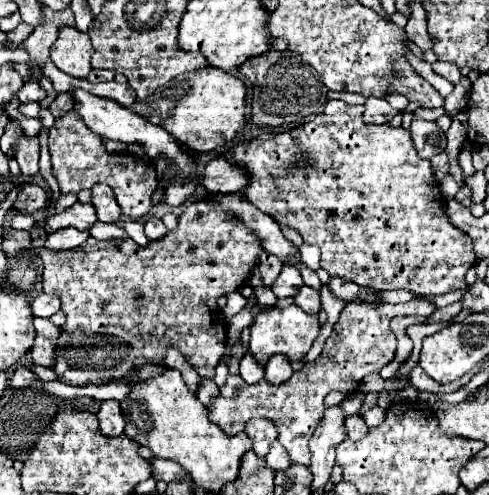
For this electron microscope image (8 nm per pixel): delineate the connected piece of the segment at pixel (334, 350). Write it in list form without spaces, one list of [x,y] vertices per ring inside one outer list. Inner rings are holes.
[[[416,296],[412,298],[410,302],[404,302],[404,304],[366,304],[366,302],[350,302],[344,306],[338,322],[334,324],[332,328],[332,334],[330,338],[326,340],[324,344],[324,350],[322,354],[314,360],[314,362],[308,362],[304,364],[302,370],[294,372],[292,378],[280,386],[272,386],[268,384],[266,380],[260,380],[258,384],[252,384],[248,386],[240,376],[228,376],[226,384],[220,388],[220,396],[216,398],[216,402],[212,406],[208,406],[210,410],[210,418],[212,422],[216,422],[226,434],[232,434],[236,436],[238,432],[244,432],[246,424],[250,418],[256,418],[256,416],[262,416],[262,418],[268,418],[276,428],[278,428],[278,442],[288,450],[290,454],[290,460],[294,464],[304,464],[308,466],[310,464],[310,450],[308,450],[308,440],[312,436],[312,432],[316,430],[316,426],[320,424],[322,420],[322,414],[324,414],[324,398],[332,392],[332,390],[346,390],[346,392],[354,392],[362,380],[368,376],[368,374],[374,374],[374,372],[380,372],[384,366],[388,366],[394,356],[396,356],[396,336],[394,332],[390,330],[390,320],[394,316],[430,316],[432,312],[436,312],[438,306],[424,298],[424,296]]]

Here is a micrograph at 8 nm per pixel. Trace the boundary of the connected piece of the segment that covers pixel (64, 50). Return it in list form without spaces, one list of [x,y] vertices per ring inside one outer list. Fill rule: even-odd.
[[[62,26],[58,40],[50,48],[50,60],[62,72],[76,78],[86,78],[92,70],[90,66],[92,52],[94,52],[92,42],[84,32],[72,26]]]

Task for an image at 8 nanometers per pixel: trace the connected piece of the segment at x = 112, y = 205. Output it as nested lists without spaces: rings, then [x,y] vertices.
[[[108,184],[92,186],[92,204],[100,222],[116,222],[120,218],[120,206],[116,204],[114,192]]]

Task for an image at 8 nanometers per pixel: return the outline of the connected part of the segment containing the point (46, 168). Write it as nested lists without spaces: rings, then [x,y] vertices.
[[[48,128],[40,130],[38,138],[40,138],[40,158],[39,158],[40,174],[43,176],[44,180],[51,188],[49,207],[52,207],[56,199],[61,195],[61,192],[58,186],[58,182],[52,172],[51,157],[48,149]]]

